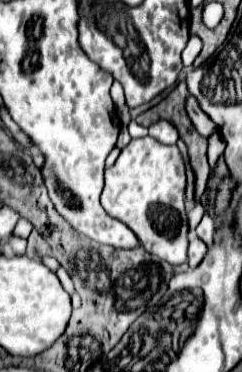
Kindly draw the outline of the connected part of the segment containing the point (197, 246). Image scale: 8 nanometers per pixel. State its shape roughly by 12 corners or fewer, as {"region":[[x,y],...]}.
{"region":[[198,237],[190,239],[188,265],[202,263],[208,247]]}

